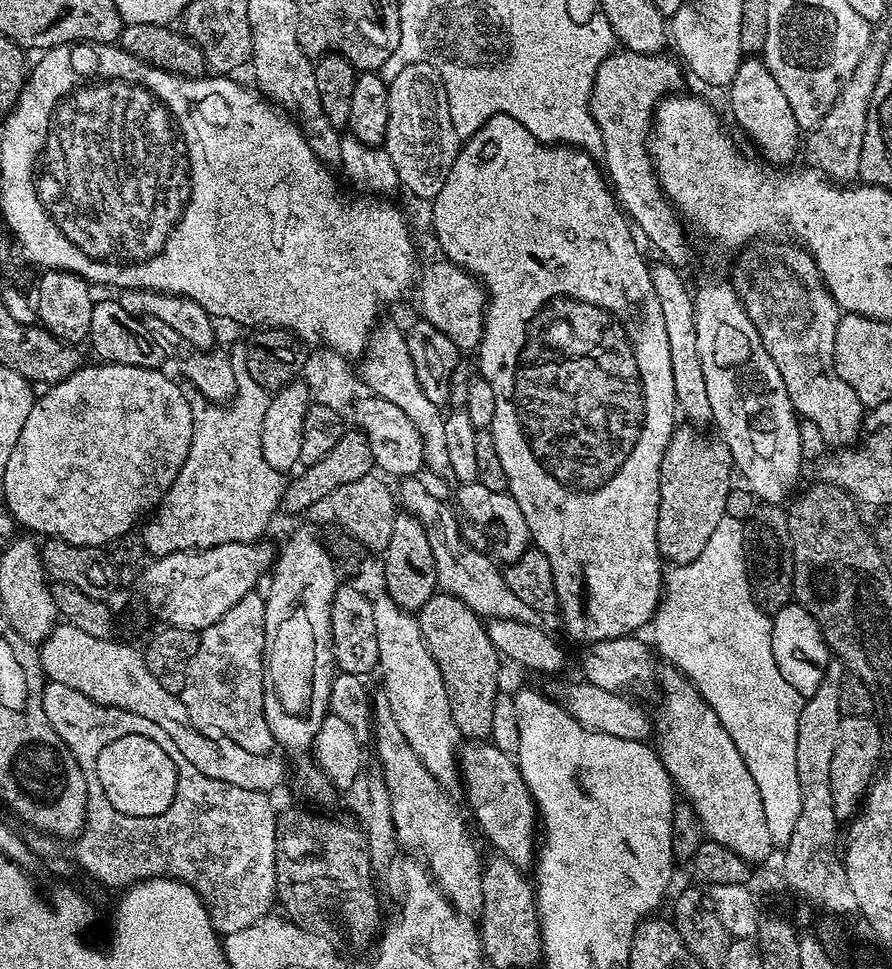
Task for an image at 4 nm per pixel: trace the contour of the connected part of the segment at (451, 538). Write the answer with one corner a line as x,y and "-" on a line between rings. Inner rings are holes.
404,478
399,484
398,500
403,511
418,518
418,522
422,522
426,530
426,539
429,540
430,551
434,554
439,591
454,594
454,598
462,598
462,602
466,602
466,606
470,606
470,610
477,612
481,618
536,624
537,609
526,606
526,602
522,602
522,598
517,598
510,586
506,586
503,571
487,551
479,552
478,549
471,548
466,541
460,540
460,528
456,525
451,510
444,508
443,502
420,478

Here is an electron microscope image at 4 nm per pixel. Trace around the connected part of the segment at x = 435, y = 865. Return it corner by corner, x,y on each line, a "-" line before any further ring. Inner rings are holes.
383,694
371,701
372,740
376,744
376,756
380,759
379,775
388,787
388,804
392,807
392,827
397,841
417,848
424,855
426,865
435,885
444,897
456,907
461,916
475,917
482,906
482,855
476,849
456,804
449,793
422,766
422,758
410,750
410,742
402,734
394,714
390,714
390,702

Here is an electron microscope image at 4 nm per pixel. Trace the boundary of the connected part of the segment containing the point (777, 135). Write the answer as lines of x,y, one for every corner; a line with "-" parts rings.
741,59
738,74
734,74
726,95
732,99
732,116
737,126
756,143
757,150
769,165
788,166
795,156
797,159
802,129
794,118
794,110
790,110
790,102
786,102
786,94
778,90
778,82
774,82
774,74
770,74
763,59

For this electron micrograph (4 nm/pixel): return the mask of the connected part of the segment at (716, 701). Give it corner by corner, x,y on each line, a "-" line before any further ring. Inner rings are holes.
724,515
714,529
710,542
689,564
678,564
667,573
660,607
650,621
655,651
666,656
692,684
720,719
720,725
734,740
746,770
754,778
762,806
768,814
768,829
776,838
787,838
794,830
798,810
802,810
802,794
798,786
798,718
804,700
782,678
772,653
772,616
763,612
752,596
748,581
748,563
744,560
745,521

